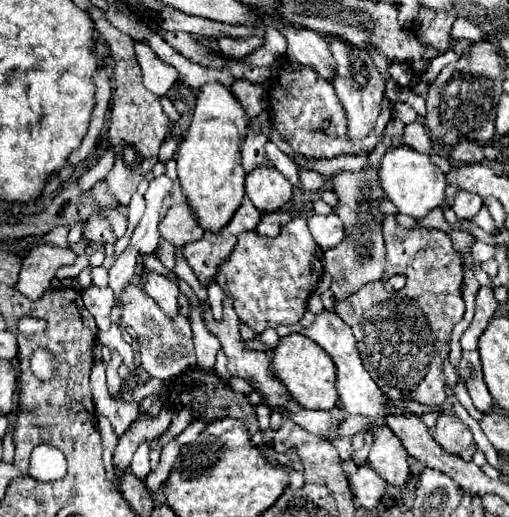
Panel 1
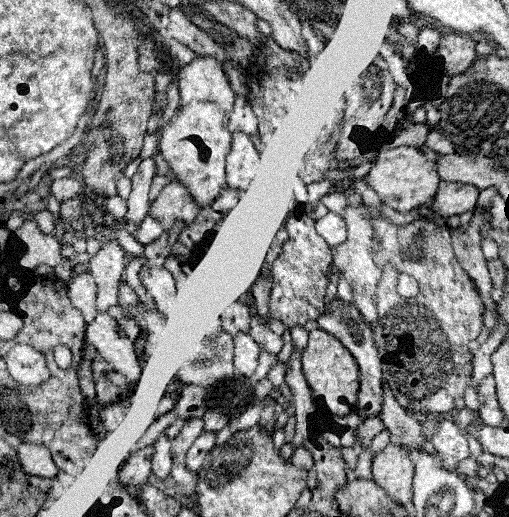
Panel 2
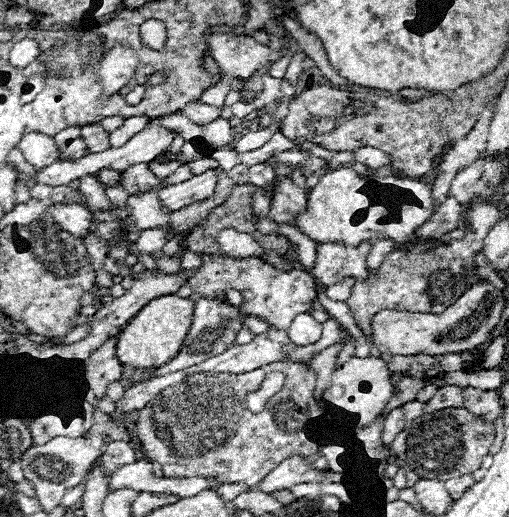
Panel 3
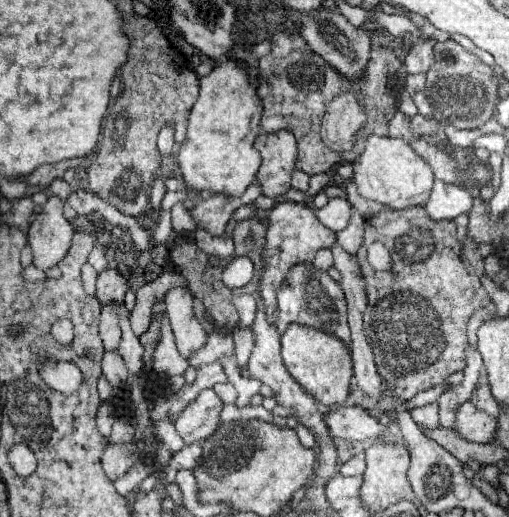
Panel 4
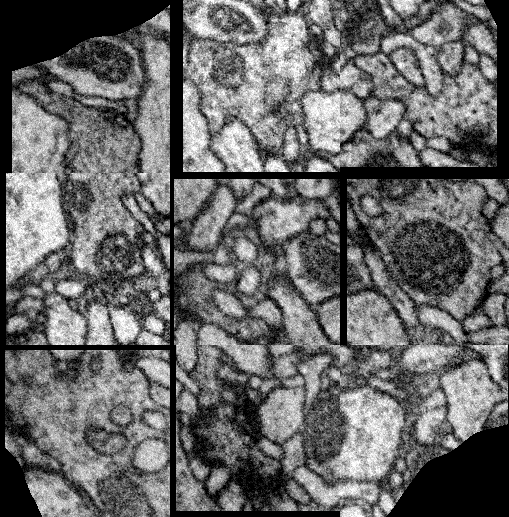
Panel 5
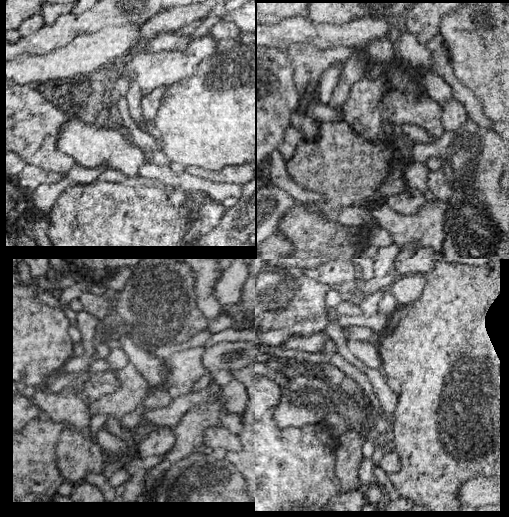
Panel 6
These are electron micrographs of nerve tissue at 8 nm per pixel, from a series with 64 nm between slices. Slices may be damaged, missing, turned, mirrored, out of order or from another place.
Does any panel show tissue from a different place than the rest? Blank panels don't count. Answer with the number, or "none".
6

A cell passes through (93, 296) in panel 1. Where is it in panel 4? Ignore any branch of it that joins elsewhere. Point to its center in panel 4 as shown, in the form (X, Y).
(111, 287)

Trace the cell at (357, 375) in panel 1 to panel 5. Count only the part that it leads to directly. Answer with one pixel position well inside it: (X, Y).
(319, 271)

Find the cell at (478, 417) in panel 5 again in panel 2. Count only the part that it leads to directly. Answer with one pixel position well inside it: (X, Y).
(394, 471)

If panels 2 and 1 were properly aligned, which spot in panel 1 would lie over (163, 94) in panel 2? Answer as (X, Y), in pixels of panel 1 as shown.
(175, 111)

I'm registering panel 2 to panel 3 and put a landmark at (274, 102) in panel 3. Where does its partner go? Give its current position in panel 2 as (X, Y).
(83, 207)

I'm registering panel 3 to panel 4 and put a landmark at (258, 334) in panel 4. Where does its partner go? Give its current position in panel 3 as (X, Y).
(180, 272)

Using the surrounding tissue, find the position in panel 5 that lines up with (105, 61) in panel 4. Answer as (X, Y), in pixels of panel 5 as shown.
(43, 154)

